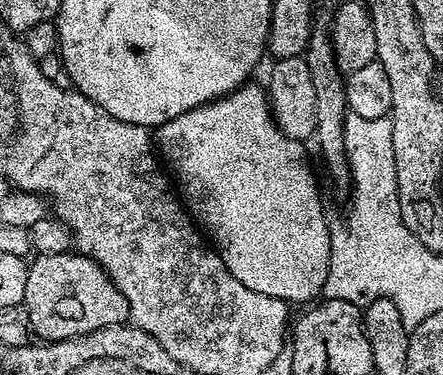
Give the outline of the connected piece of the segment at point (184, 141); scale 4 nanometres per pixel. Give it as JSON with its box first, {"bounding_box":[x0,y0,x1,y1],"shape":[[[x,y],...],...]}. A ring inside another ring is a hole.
{"bounding_box":[156,85,332,304],"shape":[[[254,85],[239,86],[222,98],[168,119],[157,127],[156,150],[161,161],[163,158],[170,165],[177,193],[197,229],[216,247],[232,276],[252,292],[276,296],[287,304],[310,304],[322,294],[328,280],[332,226],[326,223],[318,182],[310,175],[303,143],[282,133],[270,109],[267,91]]]}

